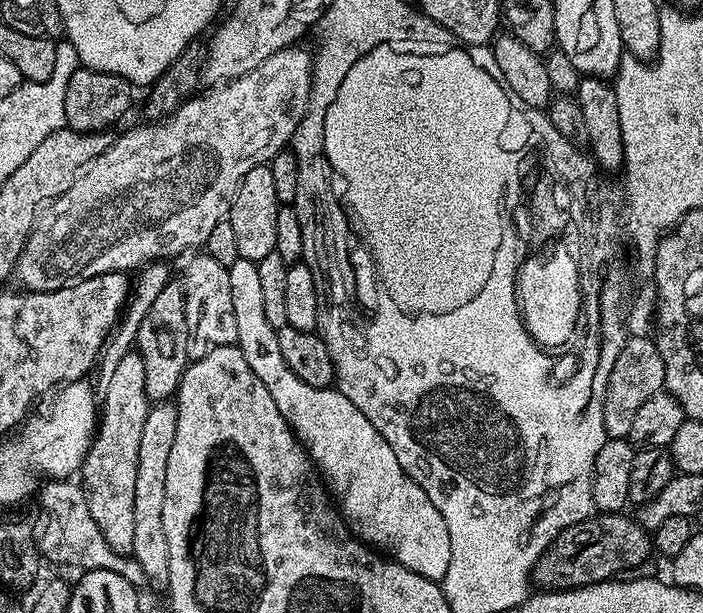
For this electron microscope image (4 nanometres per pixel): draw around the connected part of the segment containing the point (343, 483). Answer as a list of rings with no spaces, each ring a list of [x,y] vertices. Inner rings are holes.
[[[236,260],[234,266],[228,268],[228,273],[230,303],[234,305],[234,323],[238,326],[235,345],[242,350],[242,358],[246,358],[250,370],[258,374],[262,386],[270,390],[270,398],[274,398],[278,414],[282,414],[300,445],[307,450],[313,464],[322,473],[340,515],[352,530],[352,535],[379,550],[385,557],[397,560],[402,566],[414,570],[414,574],[422,574],[422,578],[437,582],[443,581],[450,565],[450,530],[446,530],[446,522],[434,502],[430,502],[422,486],[418,486],[418,482],[414,482],[408,477],[406,470],[398,466],[398,457],[394,450],[390,450],[390,442],[386,442],[386,438],[382,438],[382,434],[374,430],[370,418],[366,418],[366,414],[362,414],[362,410],[358,410],[358,406],[350,402],[350,398],[343,396],[335,387],[310,386],[302,382],[302,378],[298,378],[298,374],[294,374],[290,366],[286,366],[286,358],[282,358],[282,349],[278,346],[276,329],[270,326],[270,322],[266,322],[266,310],[262,310],[262,286],[258,286],[256,261]]]

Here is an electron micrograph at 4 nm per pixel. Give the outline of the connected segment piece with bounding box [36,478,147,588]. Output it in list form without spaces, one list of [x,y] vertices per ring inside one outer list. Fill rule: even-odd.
[[[75,479],[48,480],[40,492],[40,506],[44,512],[44,528],[36,545],[41,557],[48,563],[78,568],[80,572],[94,569],[110,570],[122,575],[131,585],[142,588],[147,585],[145,571],[131,556],[122,556],[106,545],[106,538],[94,523],[86,504],[83,485]]]

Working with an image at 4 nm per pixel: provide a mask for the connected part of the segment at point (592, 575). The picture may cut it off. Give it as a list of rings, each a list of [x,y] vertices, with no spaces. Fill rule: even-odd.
[[[619,512],[593,514],[587,520],[580,520],[563,528],[550,542],[549,548],[532,567],[531,583],[540,590],[563,590],[597,584],[603,580],[628,574],[631,568],[644,564],[648,555],[653,555],[654,540],[649,529],[641,526],[639,519]]]

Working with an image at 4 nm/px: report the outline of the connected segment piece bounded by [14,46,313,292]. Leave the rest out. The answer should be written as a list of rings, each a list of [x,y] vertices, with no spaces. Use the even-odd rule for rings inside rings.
[[[304,46],[278,50],[274,54],[270,54],[270,58],[266,58],[266,62],[262,62],[262,66],[254,66],[254,70],[250,70],[250,74],[242,74],[242,78],[232,80],[229,84],[209,87],[204,90],[208,92],[202,93],[201,96],[193,95],[185,100],[171,116],[163,117],[159,122],[148,122],[152,124],[144,124],[141,128],[132,128],[129,132],[122,133],[120,137],[117,135],[105,152],[98,154],[98,158],[89,162],[88,167],[72,183],[70,190],[66,190],[61,196],[56,197],[36,217],[36,225],[32,227],[31,234],[26,238],[24,249],[16,262],[14,276],[20,279],[21,285],[19,284],[19,287],[30,292],[58,290],[73,281],[94,278],[98,274],[106,274],[107,272],[131,273],[133,270],[143,268],[145,264],[168,262],[171,261],[171,256],[180,256],[183,252],[188,251],[191,253],[196,250],[191,250],[191,248],[196,248],[199,244],[200,247],[207,245],[210,230],[214,230],[214,226],[218,226],[218,222],[227,217],[229,210],[232,209],[238,186],[246,178],[246,174],[250,174],[254,170],[254,166],[268,164],[276,154],[284,150],[291,141],[292,135],[296,133],[298,122],[302,122],[304,111],[308,109],[308,98],[312,93],[313,53],[309,49],[307,52],[306,49],[300,47]]]

